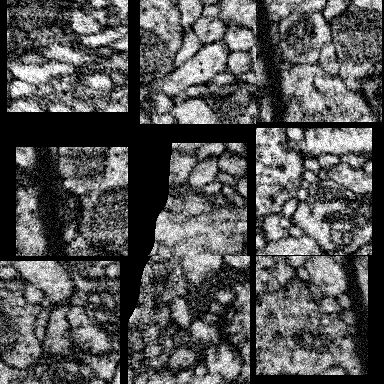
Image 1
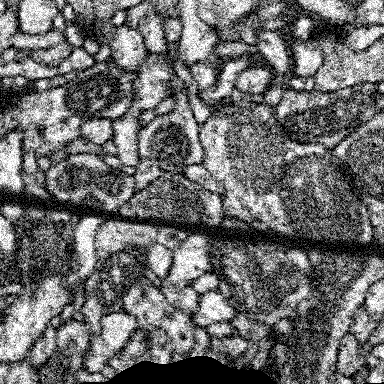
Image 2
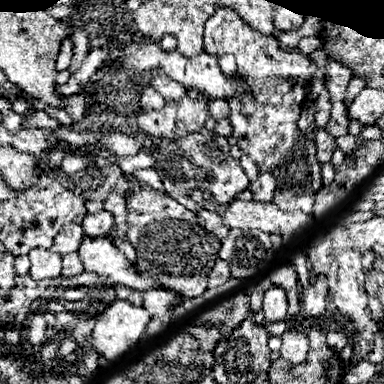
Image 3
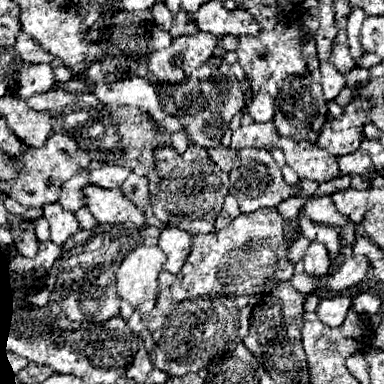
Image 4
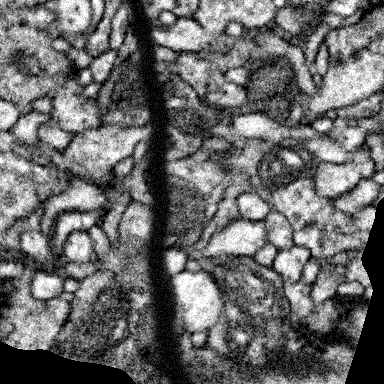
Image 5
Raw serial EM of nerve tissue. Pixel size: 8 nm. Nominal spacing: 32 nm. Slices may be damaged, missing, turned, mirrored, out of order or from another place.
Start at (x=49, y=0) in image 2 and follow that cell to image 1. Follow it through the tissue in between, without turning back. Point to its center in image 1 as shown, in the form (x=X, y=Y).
(x=326, y=274)

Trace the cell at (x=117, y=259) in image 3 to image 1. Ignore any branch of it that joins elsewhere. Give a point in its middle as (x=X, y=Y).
(x=211, y=60)

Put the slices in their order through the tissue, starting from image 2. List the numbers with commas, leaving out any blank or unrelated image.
2, 4, 5, 3, 1

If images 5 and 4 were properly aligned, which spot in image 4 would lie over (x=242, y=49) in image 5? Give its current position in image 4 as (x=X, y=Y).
(x=162, y=14)

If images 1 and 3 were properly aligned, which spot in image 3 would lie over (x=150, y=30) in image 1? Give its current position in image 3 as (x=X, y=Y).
(x=155, y=220)

